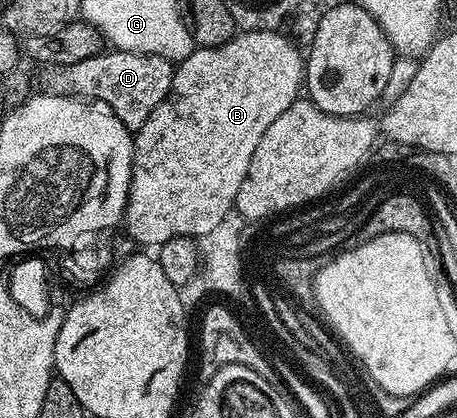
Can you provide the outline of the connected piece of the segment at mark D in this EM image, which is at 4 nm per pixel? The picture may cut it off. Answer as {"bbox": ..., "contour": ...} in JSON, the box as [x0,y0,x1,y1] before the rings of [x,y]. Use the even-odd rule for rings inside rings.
{"bbox":[62,51,175,131],"contour":[[[100,51],[95,57],[66,66],[62,73],[62,88],[68,94],[104,101],[127,129],[138,131],[145,119],[149,119],[156,107],[171,94],[175,65],[150,51]]]}

